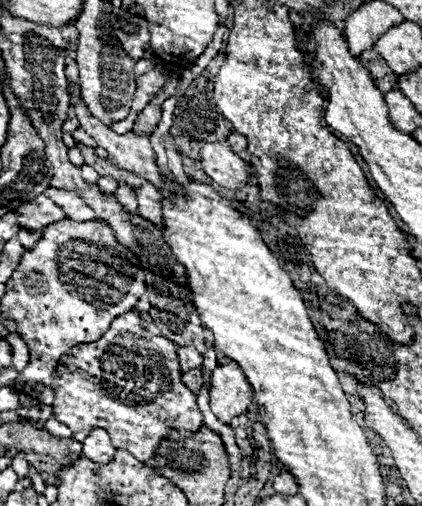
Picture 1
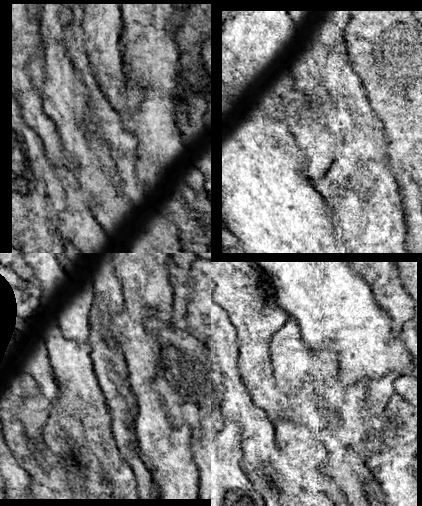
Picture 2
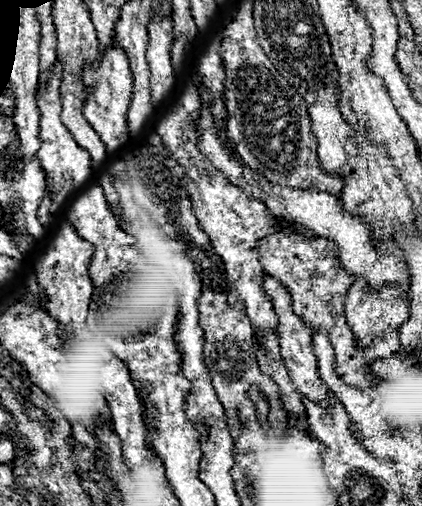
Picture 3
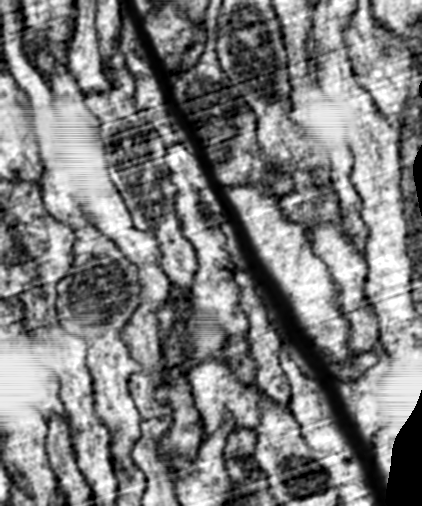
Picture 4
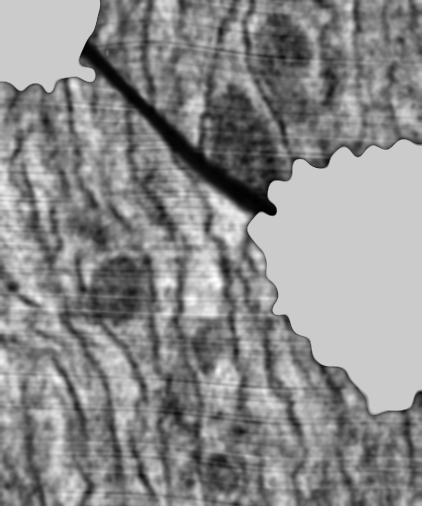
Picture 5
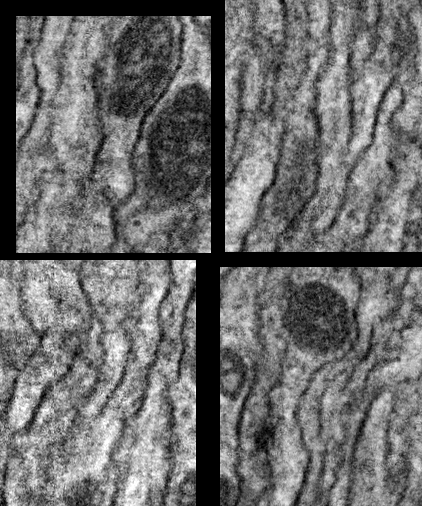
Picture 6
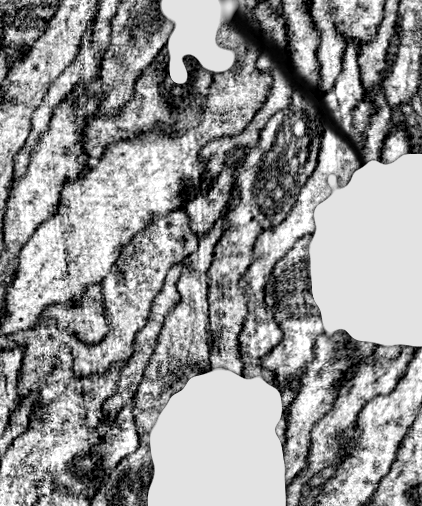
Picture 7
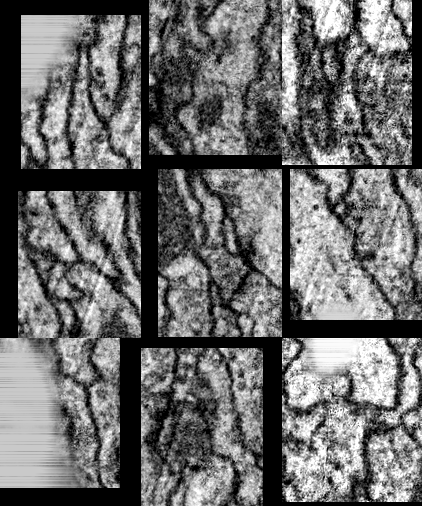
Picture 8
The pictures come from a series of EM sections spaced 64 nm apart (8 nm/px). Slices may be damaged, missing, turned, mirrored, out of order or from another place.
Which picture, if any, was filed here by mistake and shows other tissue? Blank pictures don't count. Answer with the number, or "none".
1

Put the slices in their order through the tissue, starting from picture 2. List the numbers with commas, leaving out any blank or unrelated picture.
2, 8, 7, 4, 3, 6, 5

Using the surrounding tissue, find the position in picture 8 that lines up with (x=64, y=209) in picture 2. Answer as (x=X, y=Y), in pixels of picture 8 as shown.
(x=40, y=225)

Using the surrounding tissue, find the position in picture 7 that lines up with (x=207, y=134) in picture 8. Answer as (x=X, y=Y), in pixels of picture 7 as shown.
(x=239, y=92)

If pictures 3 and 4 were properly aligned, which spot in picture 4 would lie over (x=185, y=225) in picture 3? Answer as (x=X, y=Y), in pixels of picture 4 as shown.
(x=156, y=209)

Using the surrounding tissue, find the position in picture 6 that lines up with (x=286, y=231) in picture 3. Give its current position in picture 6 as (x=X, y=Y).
(x=174, y=246)

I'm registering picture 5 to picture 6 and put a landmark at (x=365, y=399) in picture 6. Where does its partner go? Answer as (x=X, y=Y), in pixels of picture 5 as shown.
(x=72, y=373)

